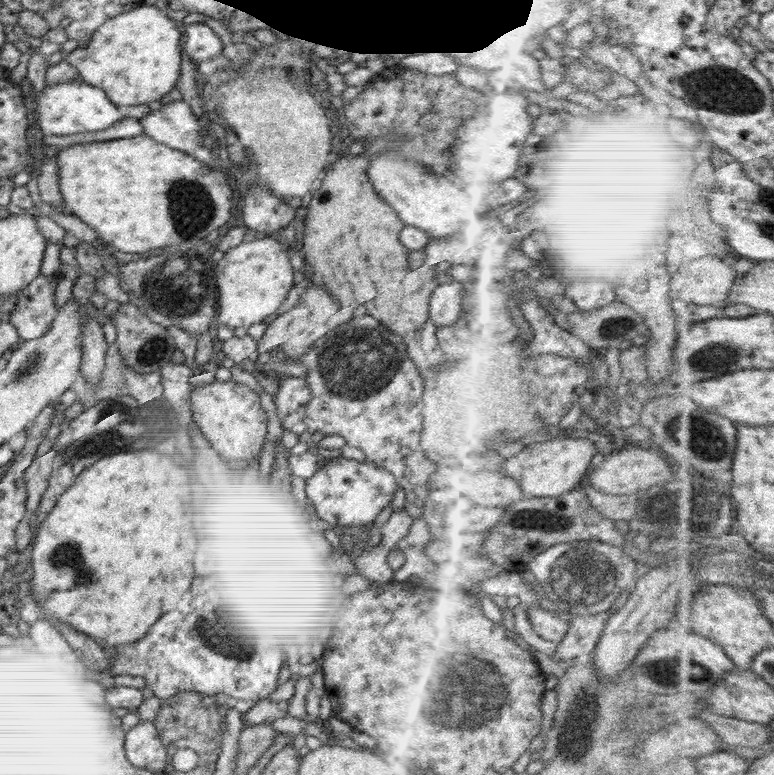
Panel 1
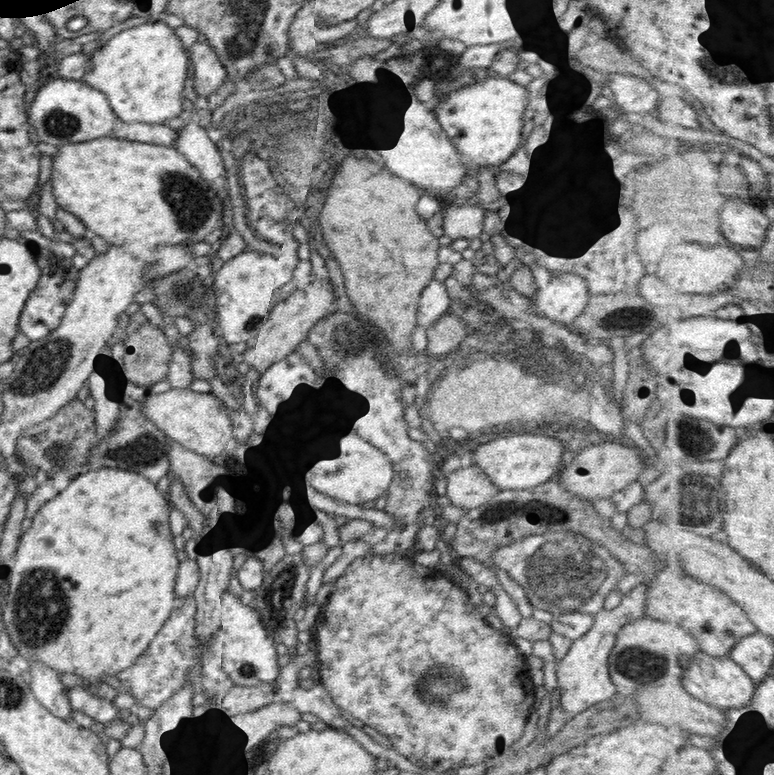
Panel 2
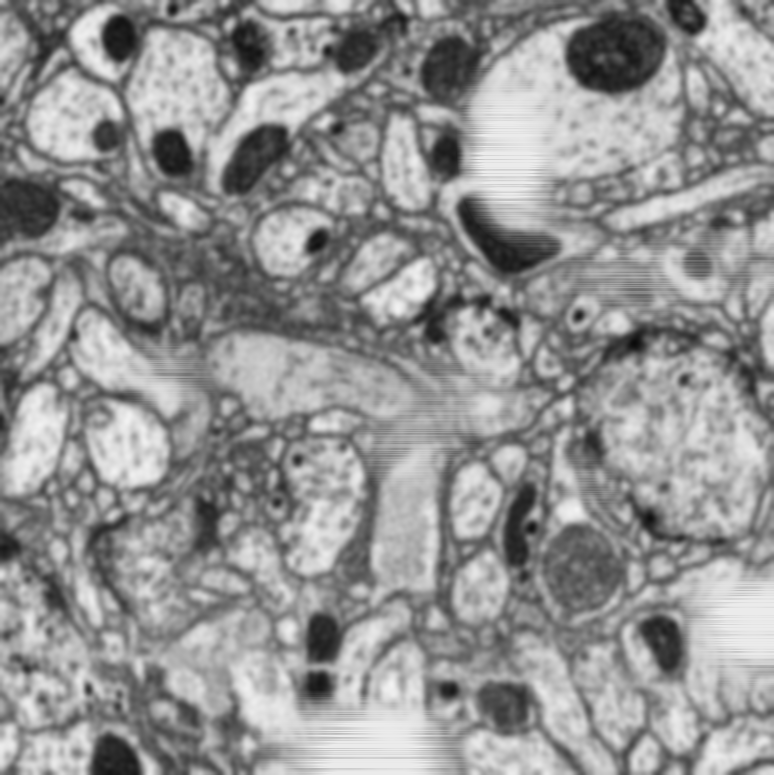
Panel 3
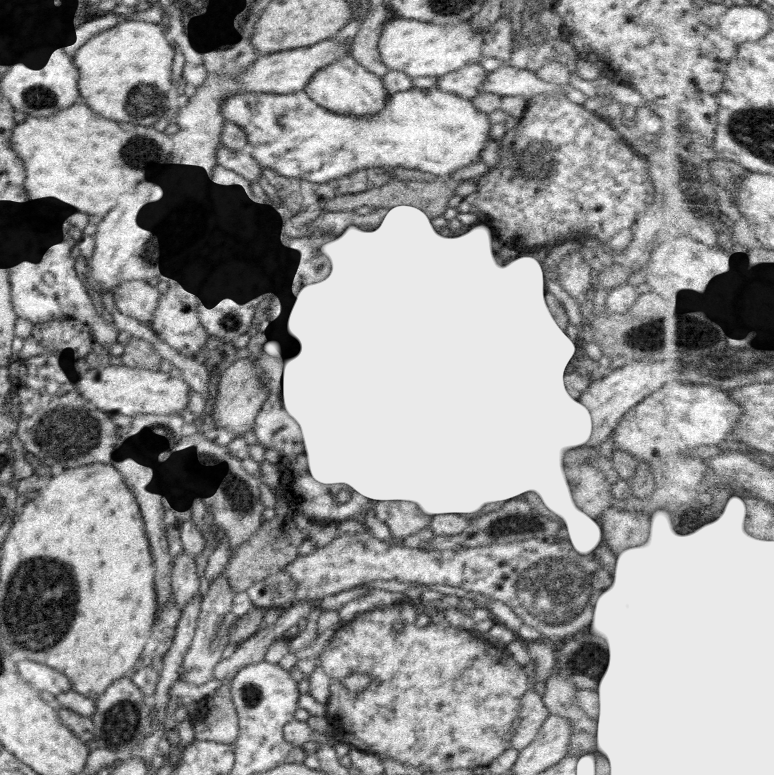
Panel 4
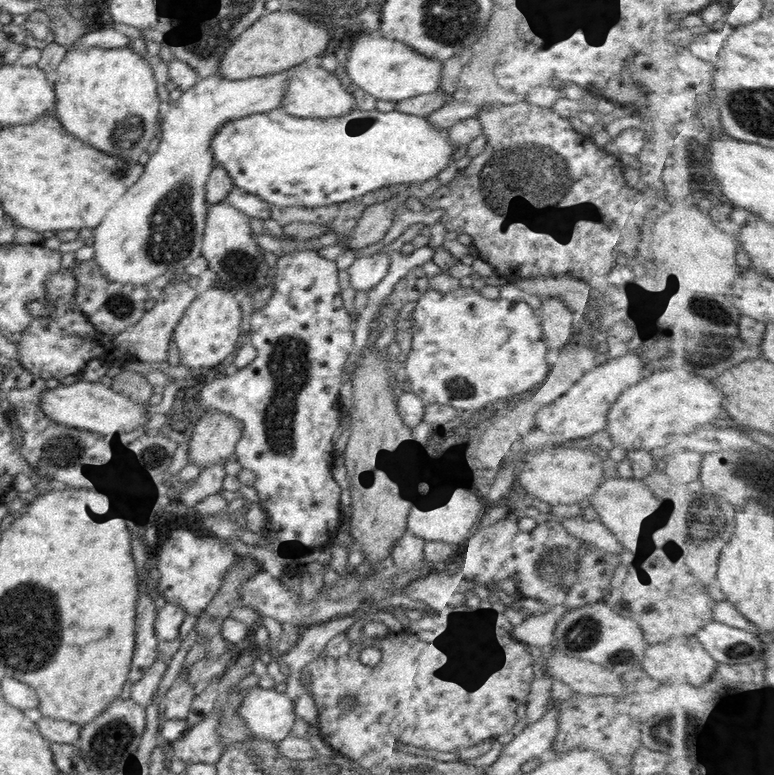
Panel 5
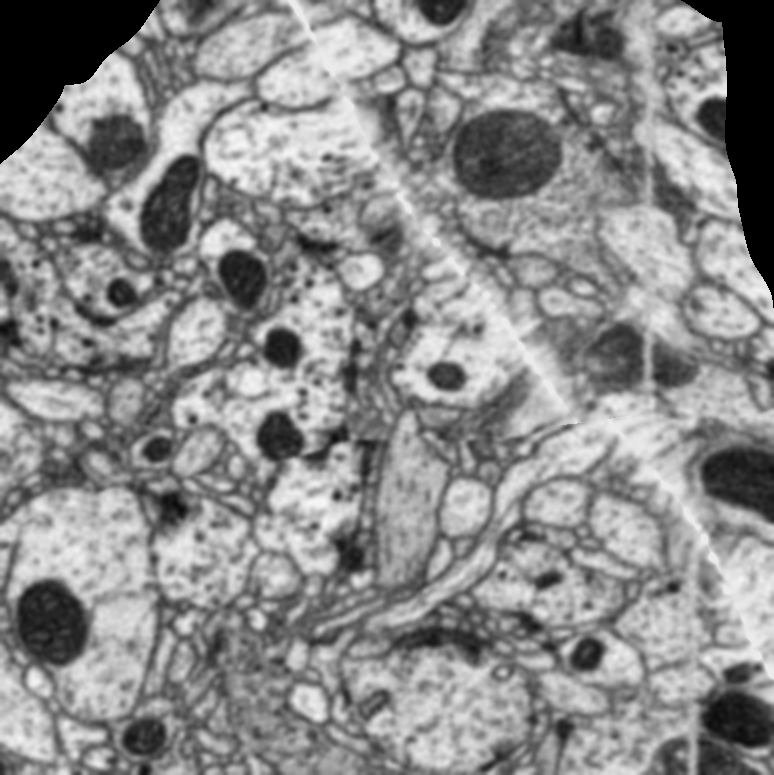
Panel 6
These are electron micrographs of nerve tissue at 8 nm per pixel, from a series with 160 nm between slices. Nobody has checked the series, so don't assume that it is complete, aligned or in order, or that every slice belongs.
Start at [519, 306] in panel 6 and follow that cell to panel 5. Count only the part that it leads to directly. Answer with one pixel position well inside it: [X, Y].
[557, 319]

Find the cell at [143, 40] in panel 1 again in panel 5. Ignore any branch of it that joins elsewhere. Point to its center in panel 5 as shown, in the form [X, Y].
[108, 97]

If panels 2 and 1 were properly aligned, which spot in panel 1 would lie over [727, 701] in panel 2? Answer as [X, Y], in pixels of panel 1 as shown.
[739, 706]

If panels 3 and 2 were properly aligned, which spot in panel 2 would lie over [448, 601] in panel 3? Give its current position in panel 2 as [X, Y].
[599, 443]

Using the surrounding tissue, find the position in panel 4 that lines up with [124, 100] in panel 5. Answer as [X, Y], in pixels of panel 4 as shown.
[133, 81]

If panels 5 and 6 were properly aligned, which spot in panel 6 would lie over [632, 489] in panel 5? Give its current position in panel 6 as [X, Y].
[646, 515]

